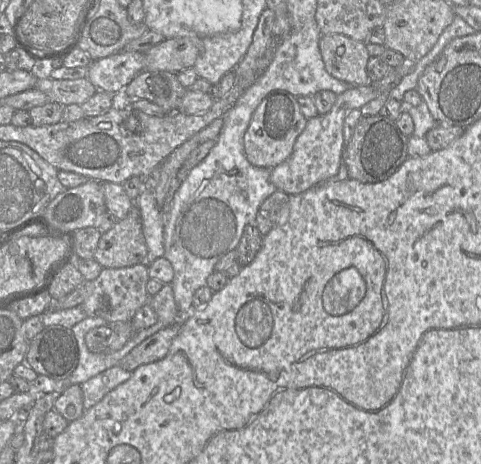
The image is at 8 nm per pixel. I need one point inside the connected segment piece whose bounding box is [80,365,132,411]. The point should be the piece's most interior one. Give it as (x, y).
(94, 389)

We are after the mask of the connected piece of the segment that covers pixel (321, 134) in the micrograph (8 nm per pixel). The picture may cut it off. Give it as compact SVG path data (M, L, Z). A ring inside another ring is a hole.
M373 83L365 86L354 86L337 95L336 101L328 113L318 114L307 120L304 130L295 141L290 157L271 169L271 183L278 190L289 195L297 195L334 178L342 164L342 153L345 147L343 136L345 116L353 109L360 110L363 105L379 95Z

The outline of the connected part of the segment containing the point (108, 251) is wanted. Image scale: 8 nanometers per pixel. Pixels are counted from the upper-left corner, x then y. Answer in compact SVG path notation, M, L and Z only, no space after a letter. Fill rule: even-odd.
M133 202L129 214L101 234L94 259L103 268L123 268L142 264L146 255L141 213Z

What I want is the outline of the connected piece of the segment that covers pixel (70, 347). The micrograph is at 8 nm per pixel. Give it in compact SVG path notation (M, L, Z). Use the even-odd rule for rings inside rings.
M44 327L28 343L25 363L38 375L60 381L68 379L79 360L77 341L71 328Z

